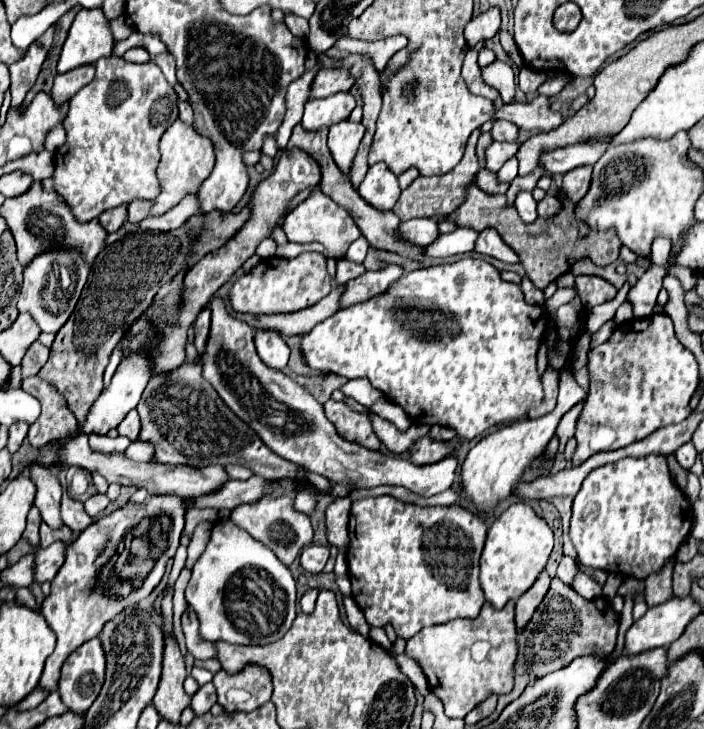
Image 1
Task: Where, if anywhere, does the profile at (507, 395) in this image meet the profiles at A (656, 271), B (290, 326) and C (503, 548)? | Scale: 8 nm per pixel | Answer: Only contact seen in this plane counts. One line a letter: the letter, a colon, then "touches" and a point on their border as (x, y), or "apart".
A: apart
B: touches (322, 321)
C: apart

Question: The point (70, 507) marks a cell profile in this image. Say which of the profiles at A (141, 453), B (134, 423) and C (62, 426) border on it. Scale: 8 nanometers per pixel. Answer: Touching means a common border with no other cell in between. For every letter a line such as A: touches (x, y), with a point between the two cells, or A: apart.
A: apart
B: apart
C: apart

